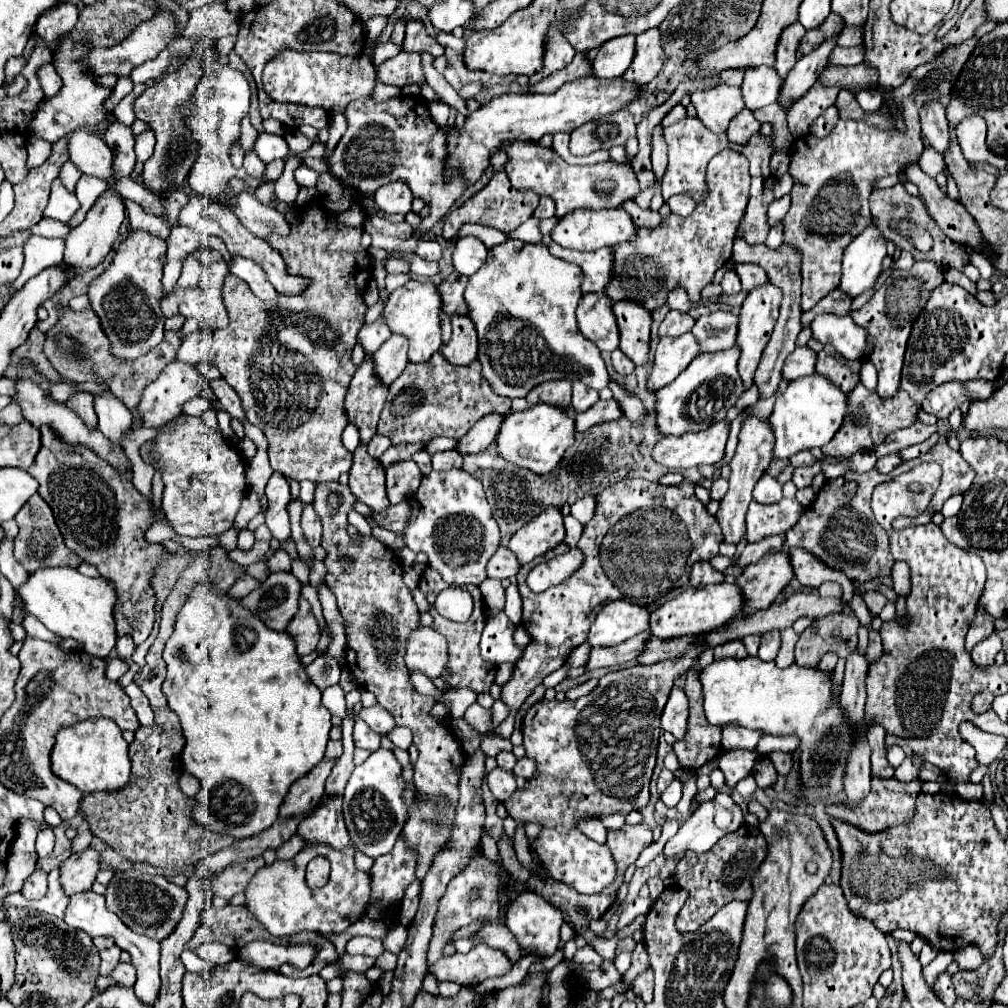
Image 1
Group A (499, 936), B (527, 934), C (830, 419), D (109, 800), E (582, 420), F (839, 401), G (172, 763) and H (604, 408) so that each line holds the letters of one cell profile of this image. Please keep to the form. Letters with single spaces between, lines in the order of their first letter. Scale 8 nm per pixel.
A
B
C F
D G
E H

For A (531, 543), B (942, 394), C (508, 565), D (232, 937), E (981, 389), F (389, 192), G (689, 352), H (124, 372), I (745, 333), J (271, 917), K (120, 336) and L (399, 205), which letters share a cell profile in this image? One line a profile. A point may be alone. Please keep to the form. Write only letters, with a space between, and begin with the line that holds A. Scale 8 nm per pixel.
A
B E
C
D
F L
G
H
I
J
K

